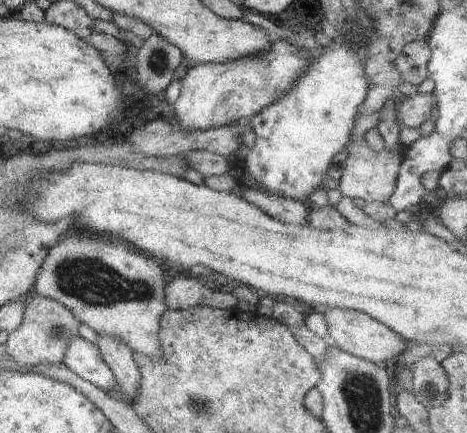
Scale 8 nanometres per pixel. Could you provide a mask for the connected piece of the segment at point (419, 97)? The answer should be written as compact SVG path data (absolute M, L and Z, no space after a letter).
M418 93L406 98L397 110L397 121L401 128L418 128L430 119L430 112L437 104L435 93Z

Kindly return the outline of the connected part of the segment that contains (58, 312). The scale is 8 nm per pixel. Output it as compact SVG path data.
M34 295L26 304L22 324L8 333L5 342L9 358L21 365L61 363L68 343L78 335L79 320L59 302Z

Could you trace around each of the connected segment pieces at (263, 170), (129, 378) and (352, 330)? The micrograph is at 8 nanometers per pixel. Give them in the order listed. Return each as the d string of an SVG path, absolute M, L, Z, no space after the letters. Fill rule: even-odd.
M332 44L324 48L322 58L312 60L310 68L294 83L292 90L280 99L274 101L268 108L246 120L255 132L255 145L248 151L243 167L252 176L254 186L264 189L267 193L288 197L307 203L311 192L324 187L324 176L332 166L333 156L345 151L345 146L353 132L354 121L358 107L365 101L367 93L367 78L363 73L365 63L362 48L350 48L342 44Z
M97 336L95 344L101 352L104 362L115 376L115 381L122 387L130 403L136 394L136 387L139 381L138 365L134 362L131 348L116 337Z
M325 307L322 309L329 330L330 342L334 342L342 350L354 356L369 360L378 366L383 366L386 360L395 356L402 358L402 353L409 345L400 334L378 322L369 314L356 309L341 309L340 307Z

